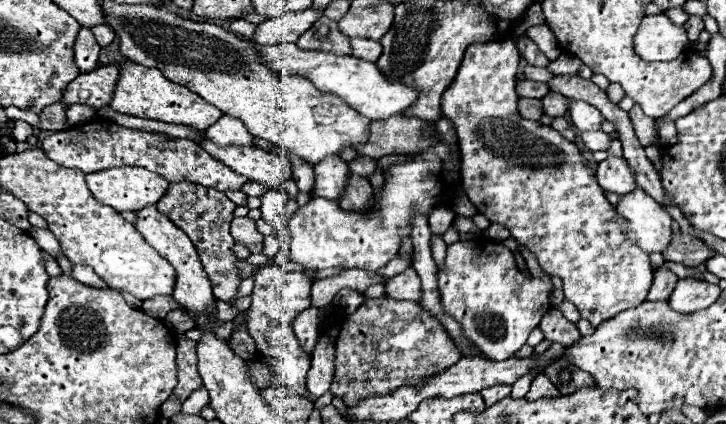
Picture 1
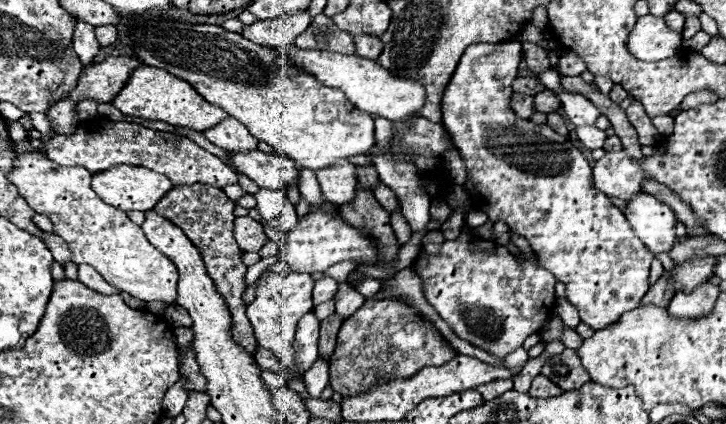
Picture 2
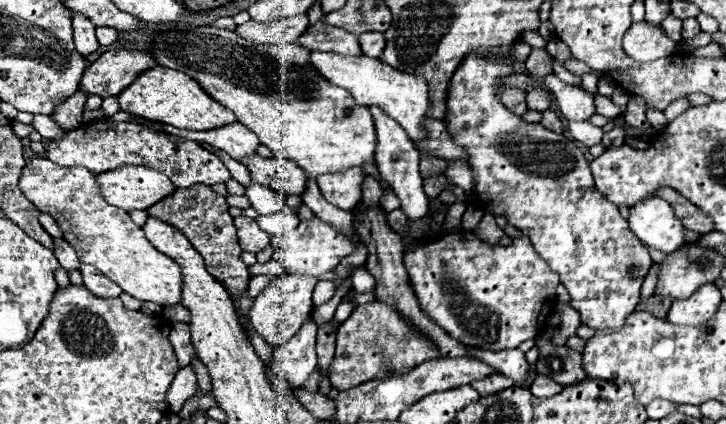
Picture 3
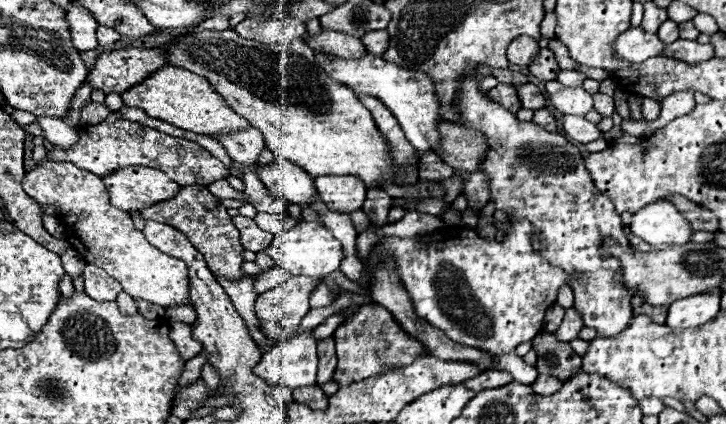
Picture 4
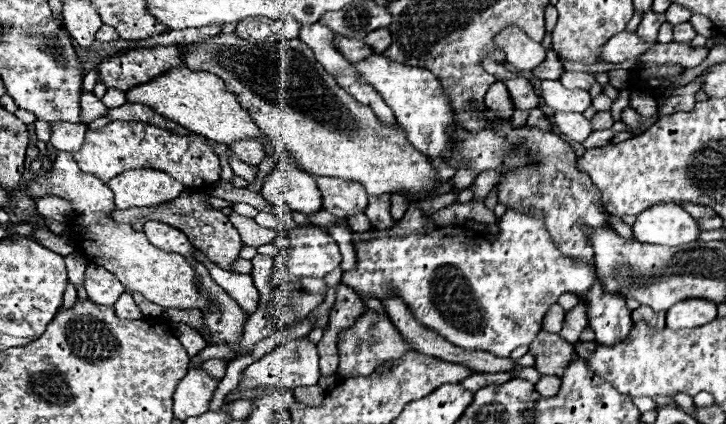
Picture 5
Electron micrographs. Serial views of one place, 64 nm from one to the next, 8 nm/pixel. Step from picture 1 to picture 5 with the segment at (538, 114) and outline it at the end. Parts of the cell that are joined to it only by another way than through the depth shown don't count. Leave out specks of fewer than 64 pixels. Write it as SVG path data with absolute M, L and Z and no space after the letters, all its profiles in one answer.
M504 82L492 84L492 86L488 88L488 92L486 92L486 100L484 100L484 102L486 102L486 106L488 106L490 110L494 110L496 114L500 114L500 116L504 116L504 118L512 116L512 112L514 112L514 102L510 100L510 94L508 94Z

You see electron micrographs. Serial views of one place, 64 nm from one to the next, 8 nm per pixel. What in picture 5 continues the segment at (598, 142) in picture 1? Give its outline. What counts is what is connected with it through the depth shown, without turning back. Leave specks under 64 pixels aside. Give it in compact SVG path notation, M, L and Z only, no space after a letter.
M556 112L554 122L560 128L560 132L574 142L584 142L594 132L590 120L576 112Z

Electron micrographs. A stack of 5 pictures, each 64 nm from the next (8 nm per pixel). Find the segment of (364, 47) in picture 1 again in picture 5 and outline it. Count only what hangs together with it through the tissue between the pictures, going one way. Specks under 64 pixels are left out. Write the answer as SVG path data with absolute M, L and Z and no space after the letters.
M388 28L374 30L364 38L364 42L368 42L368 46L372 46L374 54L382 54L390 46L390 32L388 32Z

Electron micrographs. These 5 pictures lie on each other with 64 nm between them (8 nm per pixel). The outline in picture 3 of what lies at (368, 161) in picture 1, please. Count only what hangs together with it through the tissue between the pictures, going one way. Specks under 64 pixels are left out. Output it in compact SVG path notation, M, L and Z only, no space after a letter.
M364 174L364 182L362 182L362 200L366 206L380 206L380 198L382 198L382 188L380 182L374 176Z

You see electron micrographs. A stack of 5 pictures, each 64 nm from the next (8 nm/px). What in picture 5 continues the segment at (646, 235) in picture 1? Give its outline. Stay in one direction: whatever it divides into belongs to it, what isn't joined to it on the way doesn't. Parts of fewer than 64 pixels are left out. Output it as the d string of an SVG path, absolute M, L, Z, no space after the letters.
M672 202L650 206L644 214L638 214L632 232L640 242L662 246L682 246L694 242L700 234L692 216Z

